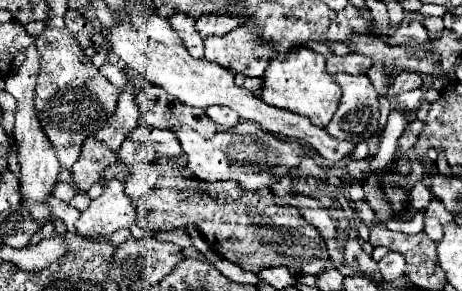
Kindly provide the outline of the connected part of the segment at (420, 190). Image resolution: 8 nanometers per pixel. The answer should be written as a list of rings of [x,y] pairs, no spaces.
[[[422,182],[416,184],[416,188],[412,188],[410,204],[414,206],[414,210],[422,210],[422,208],[426,208],[426,206],[430,204],[430,200],[432,200],[432,194],[430,194],[430,190],[428,190]]]

